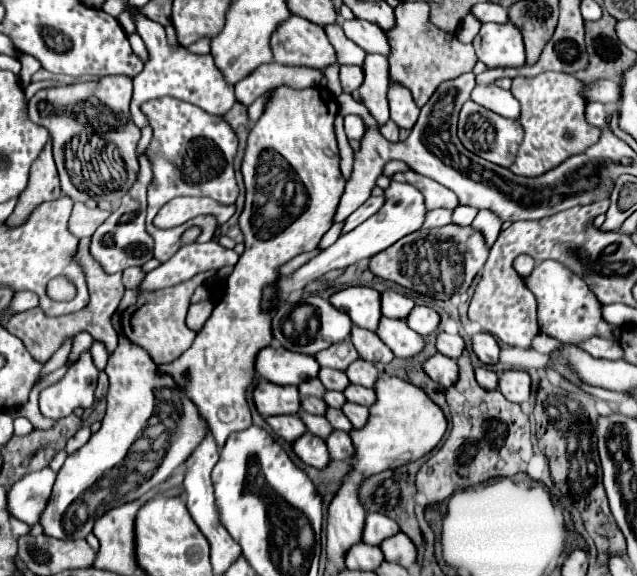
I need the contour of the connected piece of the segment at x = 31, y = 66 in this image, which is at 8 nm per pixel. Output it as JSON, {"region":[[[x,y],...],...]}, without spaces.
{"region":[[[21,54],[19,56],[19,62],[21,62],[21,74],[19,74],[19,86],[25,90],[31,82],[31,76],[41,68],[39,60],[35,60],[33,56],[27,56],[27,54]]]}

